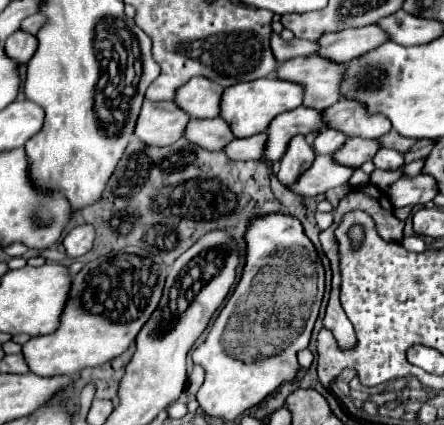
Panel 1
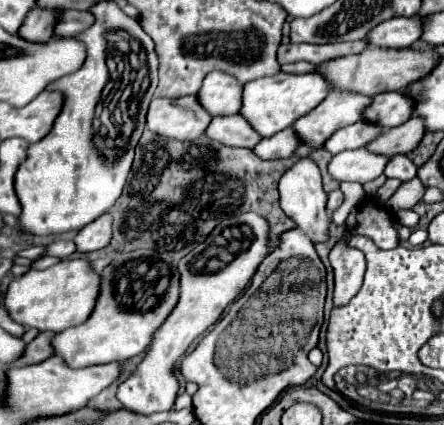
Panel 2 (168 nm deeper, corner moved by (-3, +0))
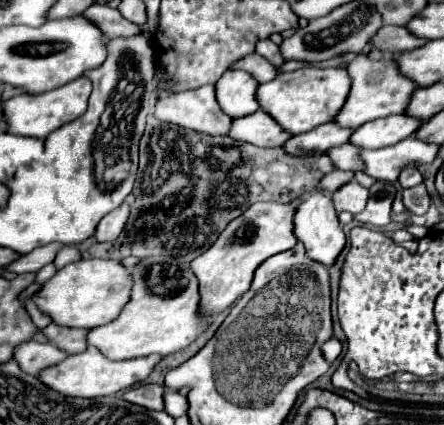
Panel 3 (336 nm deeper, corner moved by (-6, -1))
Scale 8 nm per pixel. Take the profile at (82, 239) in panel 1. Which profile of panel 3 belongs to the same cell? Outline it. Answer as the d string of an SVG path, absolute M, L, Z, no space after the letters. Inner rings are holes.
M123 203L121 207L117 207L115 211L107 213L107 215L99 221L97 231L95 231L93 237L95 237L99 243L103 243L103 241L115 241L115 239L119 237L119 233L123 231L127 217L129 217L129 205Z

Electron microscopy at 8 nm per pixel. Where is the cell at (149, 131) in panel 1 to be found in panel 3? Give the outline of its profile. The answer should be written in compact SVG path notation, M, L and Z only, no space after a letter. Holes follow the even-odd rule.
M199 87L195 91L183 91L179 95L161 97L155 103L155 113L159 121L179 125L207 135L225 135L231 127L229 115L223 115L215 103L215 87Z

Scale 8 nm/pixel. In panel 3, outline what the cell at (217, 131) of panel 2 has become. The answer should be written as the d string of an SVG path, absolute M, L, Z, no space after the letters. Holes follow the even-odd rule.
M261 109L247 117L233 119L227 135L257 147L281 147L291 137Z

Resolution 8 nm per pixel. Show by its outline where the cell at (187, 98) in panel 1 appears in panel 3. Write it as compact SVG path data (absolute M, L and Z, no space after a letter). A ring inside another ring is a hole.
M225 71L215 83L215 97L221 111L231 119L255 113L259 109L259 103L255 101L257 85L259 83L247 71Z

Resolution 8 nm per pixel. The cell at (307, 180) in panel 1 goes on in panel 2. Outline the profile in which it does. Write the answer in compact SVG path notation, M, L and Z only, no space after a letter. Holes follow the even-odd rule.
M366 148L360 150L348 150L340 152L332 158L328 170L336 180L350 180L350 182L368 182L378 178L384 172L386 162L390 162L392 156L374 154Z

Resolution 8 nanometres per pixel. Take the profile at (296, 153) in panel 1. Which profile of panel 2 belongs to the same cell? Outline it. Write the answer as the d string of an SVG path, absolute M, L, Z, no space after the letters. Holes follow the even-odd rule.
M302 158L298 164L294 164L290 170L284 172L278 190L280 190L280 206L284 214L290 220L294 220L296 228L302 230L314 244L326 242L330 230L330 214L326 212L328 194L322 188L322 176L318 166L310 158Z

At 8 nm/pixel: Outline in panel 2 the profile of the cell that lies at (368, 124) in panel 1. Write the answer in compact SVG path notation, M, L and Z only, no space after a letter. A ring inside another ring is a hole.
M384 92L374 96L364 116L368 122L380 124L384 128L392 128L404 124L412 116L412 106L416 106L416 102L410 96L400 92Z

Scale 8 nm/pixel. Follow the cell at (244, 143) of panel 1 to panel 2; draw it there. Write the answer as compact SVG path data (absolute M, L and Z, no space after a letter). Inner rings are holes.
M292 128L282 130L270 138L264 138L254 152L264 158L264 160L274 160L274 158L290 158L294 156L296 148L302 146L302 140L298 138L298 134L294 134Z

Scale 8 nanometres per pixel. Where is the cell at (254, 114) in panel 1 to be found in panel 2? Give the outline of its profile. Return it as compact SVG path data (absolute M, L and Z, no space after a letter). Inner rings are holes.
M318 72L314 74L274 74L268 78L252 80L244 84L244 98L242 98L242 110L240 114L252 122L254 130L258 130L264 138L292 126L298 118L314 110L328 94L332 92L330 82L320 76Z

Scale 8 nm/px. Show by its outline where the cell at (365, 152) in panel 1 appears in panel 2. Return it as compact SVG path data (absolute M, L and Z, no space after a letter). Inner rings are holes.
M412 116L408 122L382 132L374 142L370 142L368 150L376 154L390 154L390 156L408 154L420 144L424 134L426 132L424 132L422 118Z

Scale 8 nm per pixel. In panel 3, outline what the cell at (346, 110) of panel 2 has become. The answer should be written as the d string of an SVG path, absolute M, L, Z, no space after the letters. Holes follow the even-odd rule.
M359 53L355 57L355 61L351 61L347 71L349 71L349 77L351 77L351 91L347 95L345 105L341 107L341 111L335 117L335 123L339 127L355 129L355 127L359 127L367 121L405 111L407 97L411 97L411 91L415 89L415 83L407 81L399 73L393 57L387 57L387 59L381 59L381 61L371 61L363 53ZM399 109L403 109L403 111L399 111ZM343 119L361 119L361 121L343 121Z

